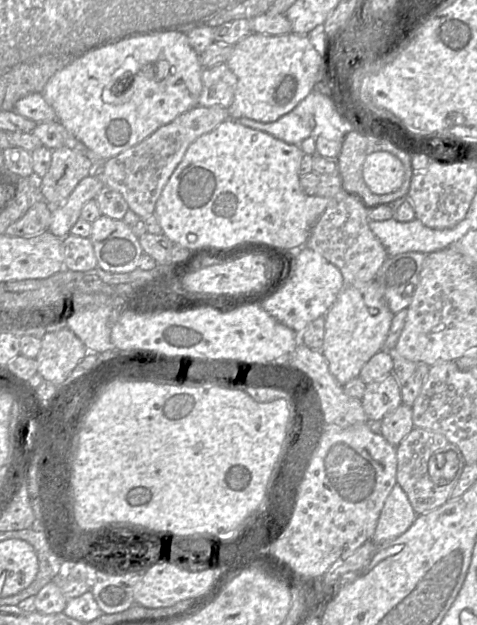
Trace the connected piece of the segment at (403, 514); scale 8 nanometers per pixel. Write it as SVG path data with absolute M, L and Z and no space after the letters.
M395 484L385 500L370 540L376 545L402 535L412 525L417 514L399 484Z

